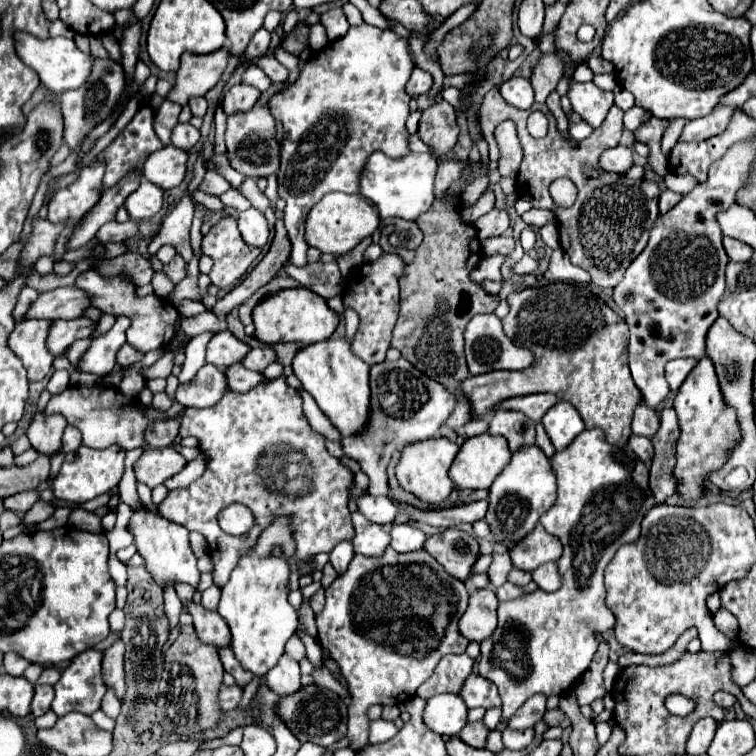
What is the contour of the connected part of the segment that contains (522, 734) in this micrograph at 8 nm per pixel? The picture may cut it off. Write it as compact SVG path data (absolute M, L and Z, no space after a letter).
M508 727L502 731L502 741L504 747L508 749L526 749L534 739L534 729L528 727L524 731L510 731Z

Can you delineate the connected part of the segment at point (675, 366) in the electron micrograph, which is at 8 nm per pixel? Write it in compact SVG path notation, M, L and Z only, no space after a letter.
M672 359L666 363L666 381L672 391L678 391L698 359Z

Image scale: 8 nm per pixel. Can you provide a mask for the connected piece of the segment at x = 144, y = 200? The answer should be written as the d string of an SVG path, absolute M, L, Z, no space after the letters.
M142 181L142 185L126 199L124 207L130 219L134 221L152 219L162 209L162 199L164 199L164 191L158 185L150 181Z

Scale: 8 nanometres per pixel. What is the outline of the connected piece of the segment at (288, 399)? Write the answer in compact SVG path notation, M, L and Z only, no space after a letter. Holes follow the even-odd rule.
M278 377L278 379L274 379L274 381L266 381L266 383L258 385L258 387L254 387L254 391L248 391L248 393L226 391L226 395L224 395L216 405L212 405L212 407L204 407L204 409L186 409L186 413L184 413L184 417L182 417L180 437L188 437L188 435L200 439L200 451L206 455L206 461L208 461L206 471L204 471L204 475L202 475L198 481L194 481L192 485L184 487L184 489L170 491L168 497L158 505L158 513L160 513L164 519L170 519L170 521L174 521L174 523L178 523L178 525L182 525L182 527L186 527L186 529L190 529L190 531L198 531L198 533L202 533L202 535L206 537L206 541L212 543L208 555L210 555L210 559L212 559L212 563L214 563L212 577L214 577L214 585L216 585L216 587L222 589L222 587L226 585L226 581L228 581L228 577L230 577L230 571L236 567L238 555L244 555L244 553L254 545L254 539L262 533L262 527L266 527L266 523L270 523L270 519L274 519L274 517L278 517L278 515L292 515L292 517L294 517L292 527L294 527L294 537L296 537L296 547L298 547L298 549L296 549L296 555L294 555L294 559L292 559L292 575L290 575L290 577L292 577L292 581L290 581L290 583L292 583L292 589L298 589L298 567L296 567L298 561L304 561L304 559L308 559L308 557L314 557L314 555L318 555L318 553L322 553L322 551L328 553L328 551L332 551L334 545L340 543L342 539L352 539L352 537L354 537L354 529L352 529L352 521L350 521L350 511L348 511L348 487L350 487L350 483L352 483L352 471L346 469L336 457L332 457L332 455L324 449L324 441L326 441L326 439L310 427L308 419L306 419L304 413L302 413L302 397L300 397L300 393L298 393L296 389L292 389L292 387L286 383L286 377ZM278 445L286 445L286 447L290 447L292 451L298 451L302 457L306 457L306 459L310 461L310 467L312 467L314 475L312 475L312 481L310 481L310 485L308 485L308 489L306 489L304 493L288 495L286 491L302 491L302 487L306 487L306 479L310 477L310 467L302 467L302 463L298 463L298 455L286 455L286 451L278 451L278 455L266 455L268 449L274 449L274 447L278 447ZM264 455L266 455L266 459L262 459ZM260 459L262 459L262 477L260 477L260 473L256 471ZM264 479L266 479L266 483L274 483L274 487L286 487L286 491L270 491L270 489L266 487ZM232 503L242 503L242 505L246 505L246 507L252 511L252 515L254 515L254 527L250 529L250 533L246 533L246 535L238 535L238 537L236 537L236 535L228 535L228 533L224 533L224 531L220 529L220 525L218 525L218 513L220 513L226 505L232 505Z

